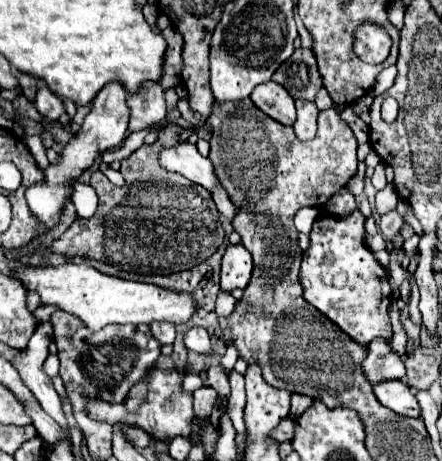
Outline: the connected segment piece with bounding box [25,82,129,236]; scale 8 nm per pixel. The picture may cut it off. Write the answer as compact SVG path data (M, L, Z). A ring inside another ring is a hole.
M111 82L107 84L93 100L91 104L91 112L85 116L79 132L75 134L75 140L69 140L65 144L65 148L59 152L59 158L55 164L49 164L43 170L43 180L29 186L25 190L25 198L27 198L27 206L31 210L31 214L35 216L35 220L39 222L37 226L37 236L47 234L49 230L53 230L65 210L65 204L71 200L73 194L73 184L77 182L77 178L89 170L95 162L97 156L101 156L103 152L119 146L123 142L123 138L127 136L127 124L129 124L129 108L127 108L127 92L119 82Z

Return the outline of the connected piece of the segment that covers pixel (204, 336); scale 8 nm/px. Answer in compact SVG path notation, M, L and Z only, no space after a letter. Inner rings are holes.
M193 326L185 332L183 336L183 342L189 350L193 352L199 352L199 354L207 354L209 348L211 348L211 336L207 334L205 328L199 328L199 326Z

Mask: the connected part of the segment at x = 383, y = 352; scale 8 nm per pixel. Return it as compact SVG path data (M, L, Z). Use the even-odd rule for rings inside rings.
M377 338L367 346L367 358L363 360L363 374L371 382L371 386L385 380L403 380L405 366L403 358L389 350L389 342Z

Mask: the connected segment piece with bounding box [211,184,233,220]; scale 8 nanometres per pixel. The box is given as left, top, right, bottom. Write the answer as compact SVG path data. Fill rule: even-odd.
M221 184L211 192L211 196L213 196L215 204L217 204L217 210L219 210L227 220L233 220L233 202L229 200L229 196L227 196L227 192L223 190Z

